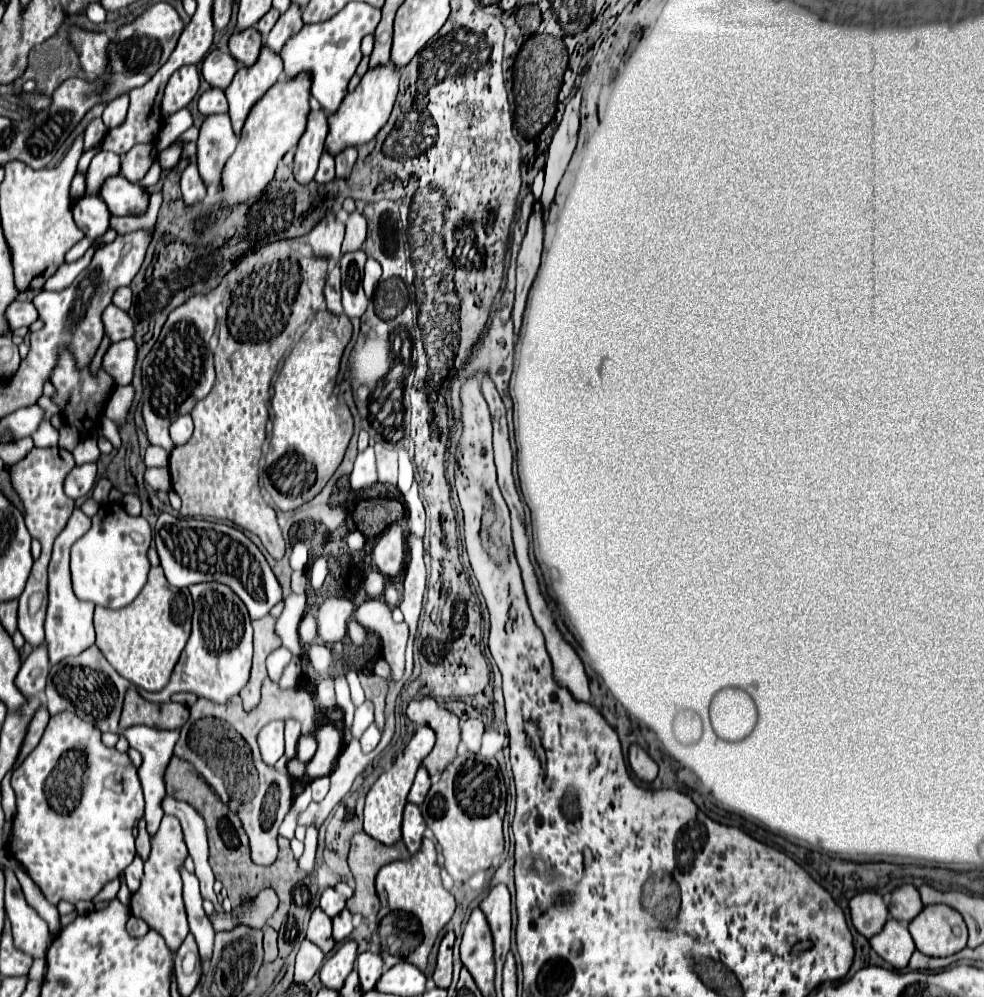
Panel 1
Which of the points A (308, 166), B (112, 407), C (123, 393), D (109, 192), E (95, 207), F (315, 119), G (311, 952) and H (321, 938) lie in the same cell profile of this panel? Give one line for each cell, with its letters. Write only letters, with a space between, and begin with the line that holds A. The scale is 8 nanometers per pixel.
A F
B C
D
E
G
H

